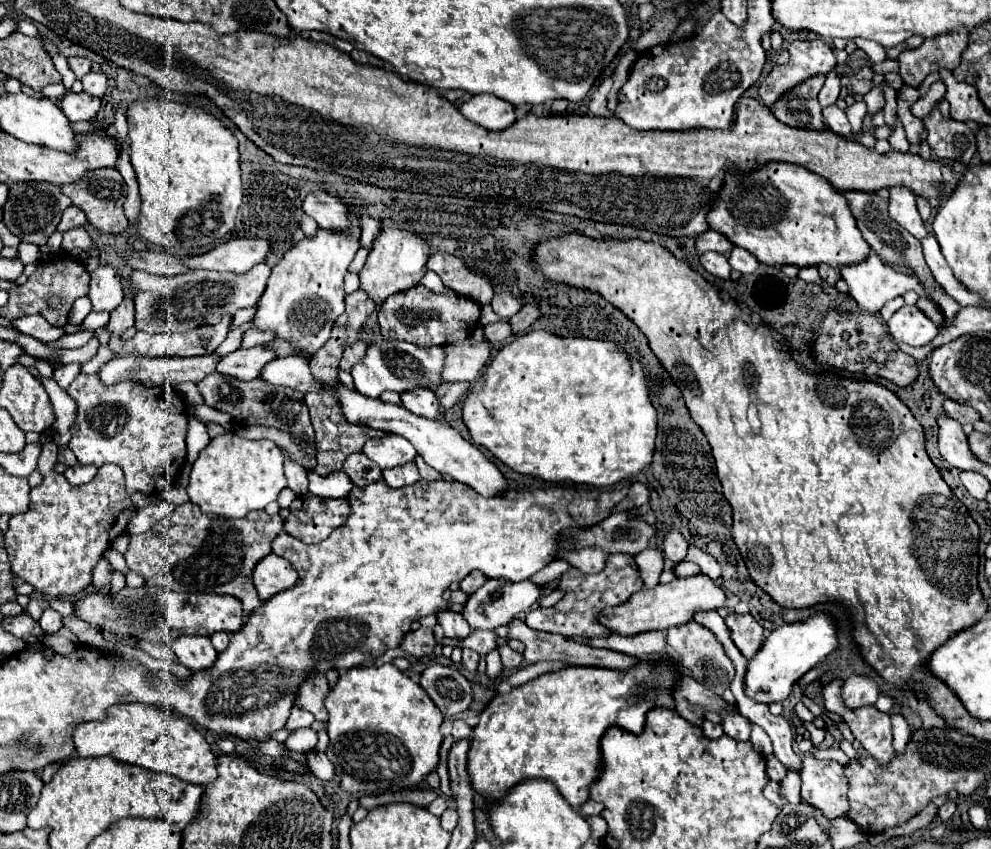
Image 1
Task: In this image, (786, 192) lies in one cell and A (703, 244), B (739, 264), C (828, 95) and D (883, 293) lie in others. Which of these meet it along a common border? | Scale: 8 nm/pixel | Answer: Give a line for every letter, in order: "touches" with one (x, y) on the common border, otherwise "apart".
A: touches (723, 234)
B: touches (749, 252)
C: apart
D: touches (857, 263)

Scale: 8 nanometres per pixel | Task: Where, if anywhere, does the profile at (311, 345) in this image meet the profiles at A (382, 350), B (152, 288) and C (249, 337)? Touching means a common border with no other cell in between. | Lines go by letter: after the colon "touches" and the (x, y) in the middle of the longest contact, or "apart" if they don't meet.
A: apart
B: touches (265, 286)
C: touches (264, 330)

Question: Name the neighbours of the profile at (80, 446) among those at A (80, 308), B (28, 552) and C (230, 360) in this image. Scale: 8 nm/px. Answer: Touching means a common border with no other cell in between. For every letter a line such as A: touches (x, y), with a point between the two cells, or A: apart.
A: apart
B: touches (123, 474)
C: apart

